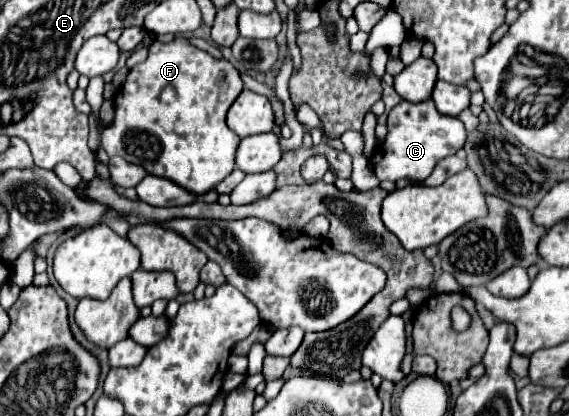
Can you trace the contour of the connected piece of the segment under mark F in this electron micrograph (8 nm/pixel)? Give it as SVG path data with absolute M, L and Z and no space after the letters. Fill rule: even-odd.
M176 37L170 43L154 41L148 49L146 61L130 69L124 85L114 95L114 121L102 131L102 147L110 157L122 157L130 163L142 165L150 175L166 177L184 189L202 195L228 177L236 167L234 155L240 137L228 129L226 113L242 91L244 83L238 69L224 57L212 57L194 47L186 37Z

